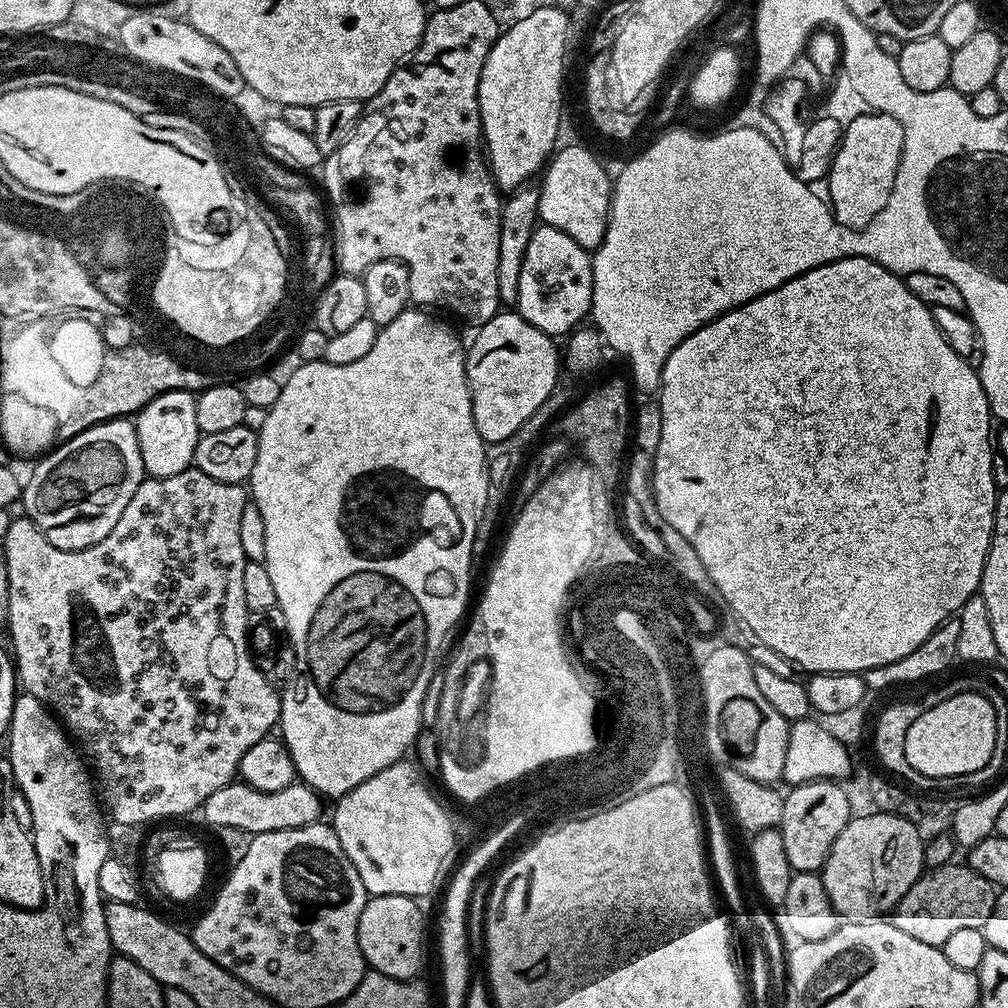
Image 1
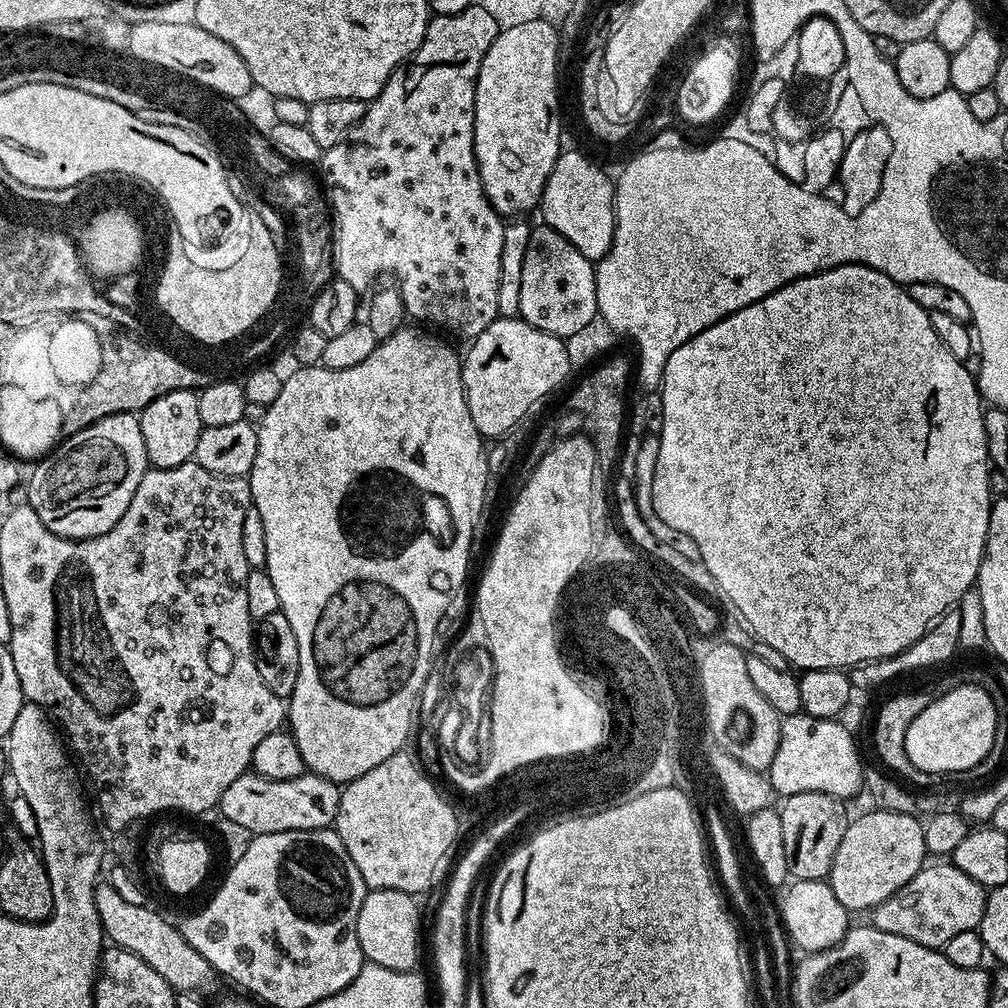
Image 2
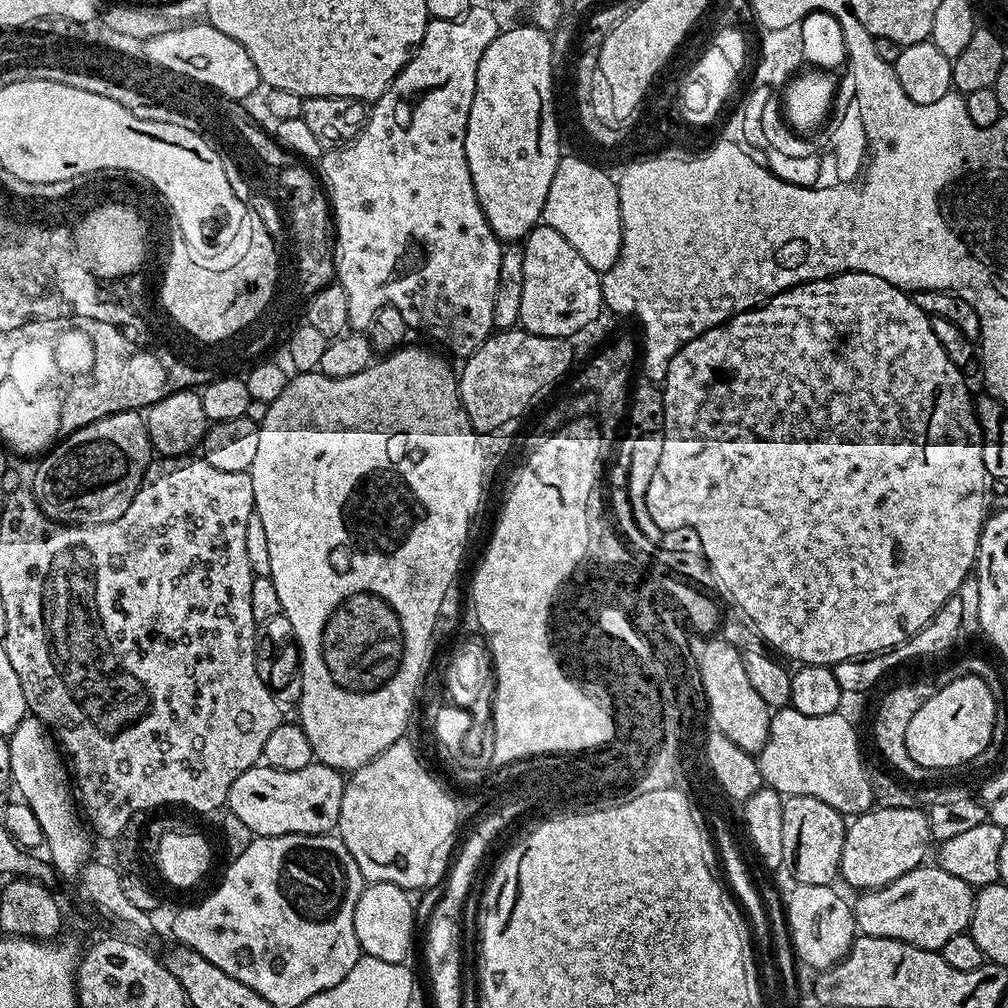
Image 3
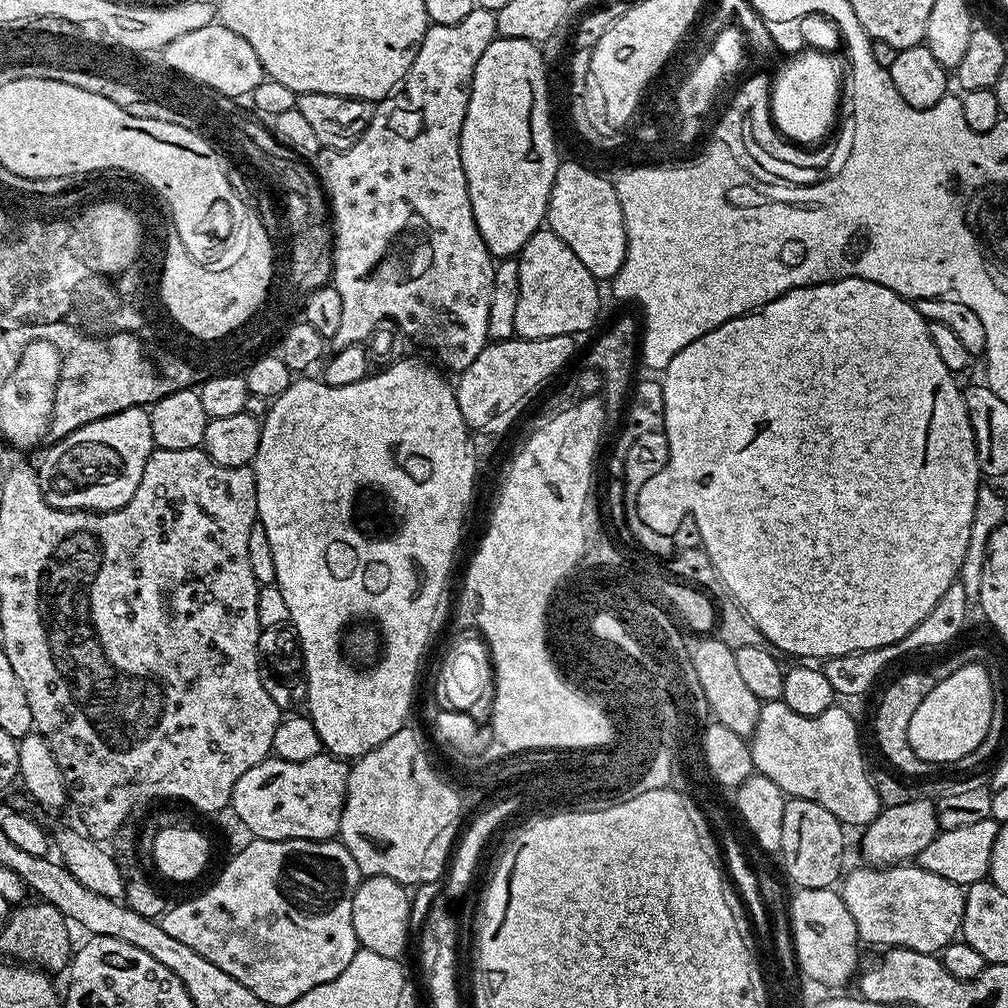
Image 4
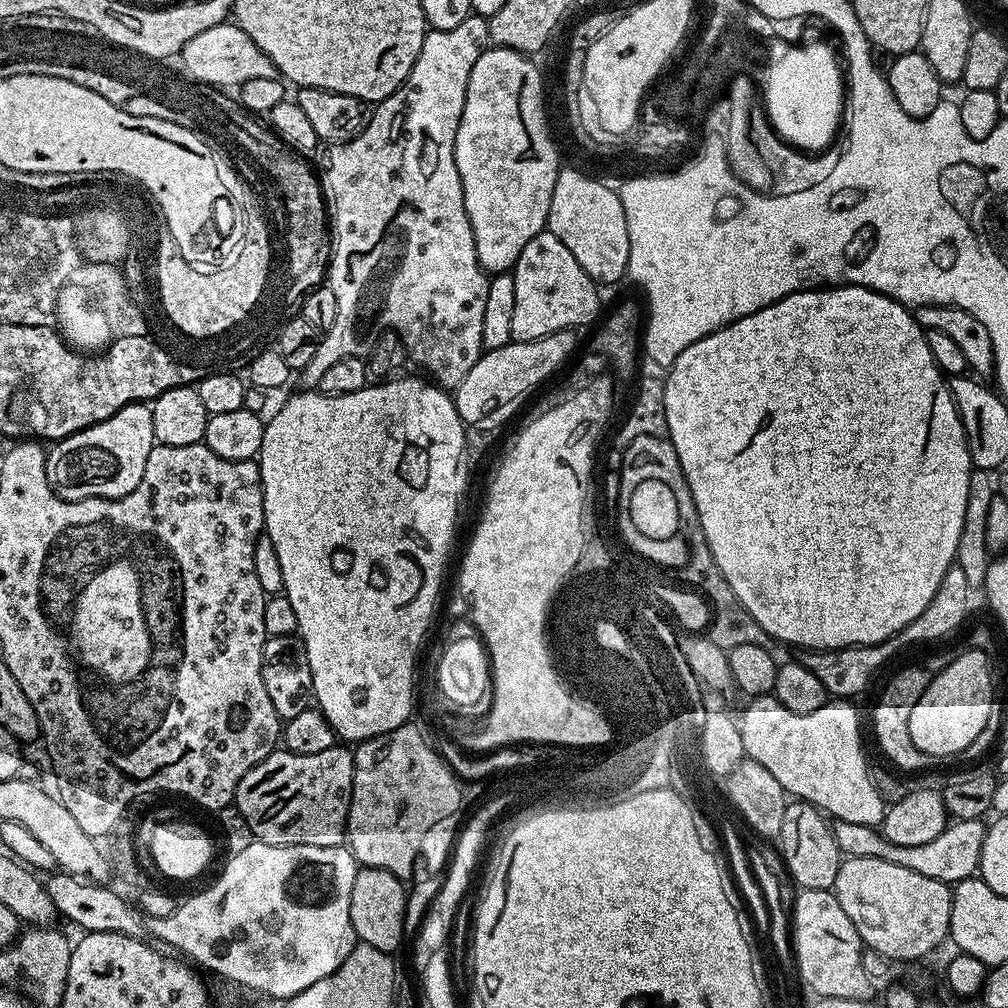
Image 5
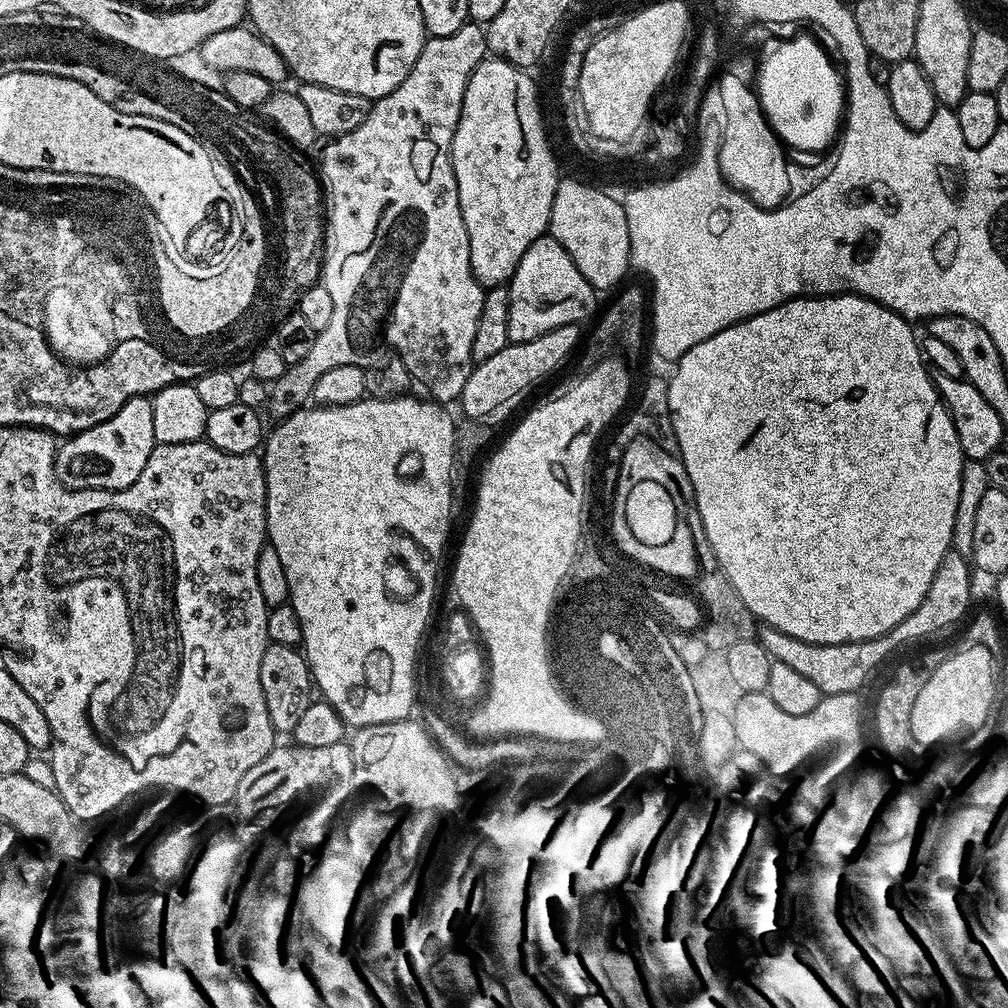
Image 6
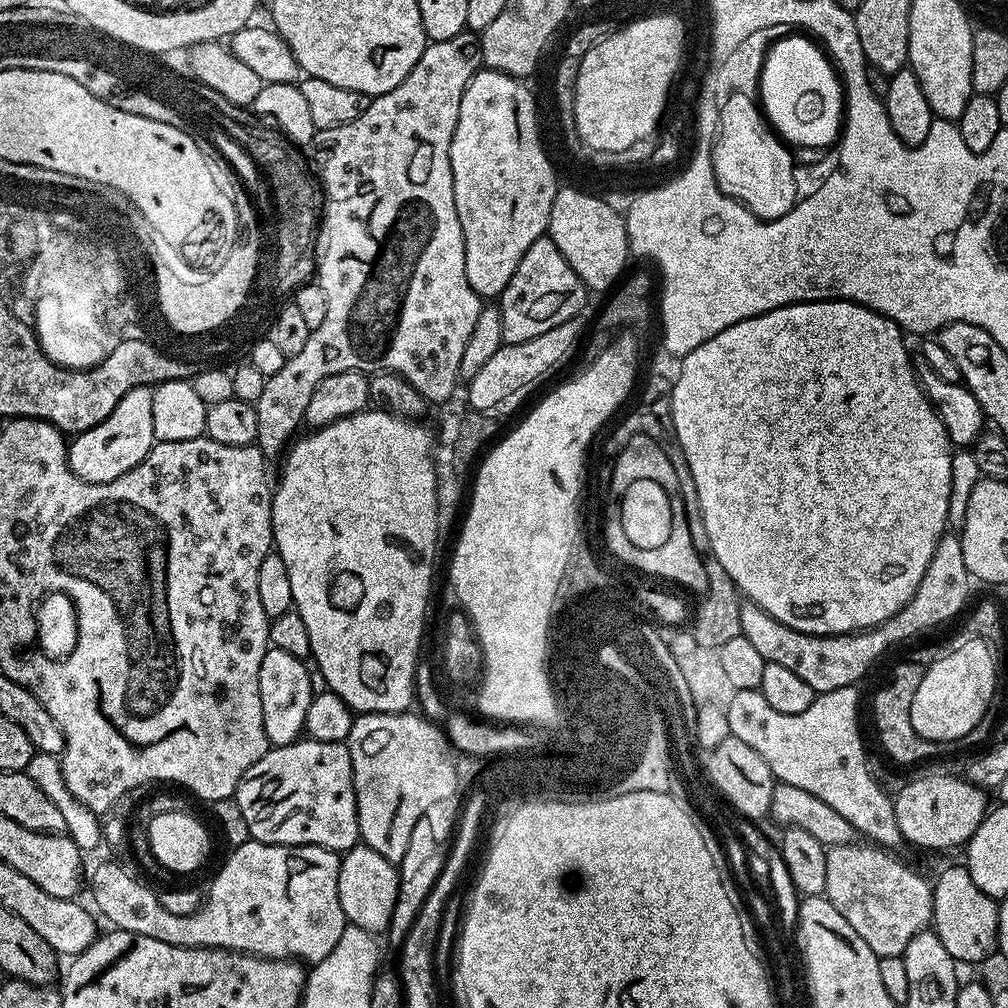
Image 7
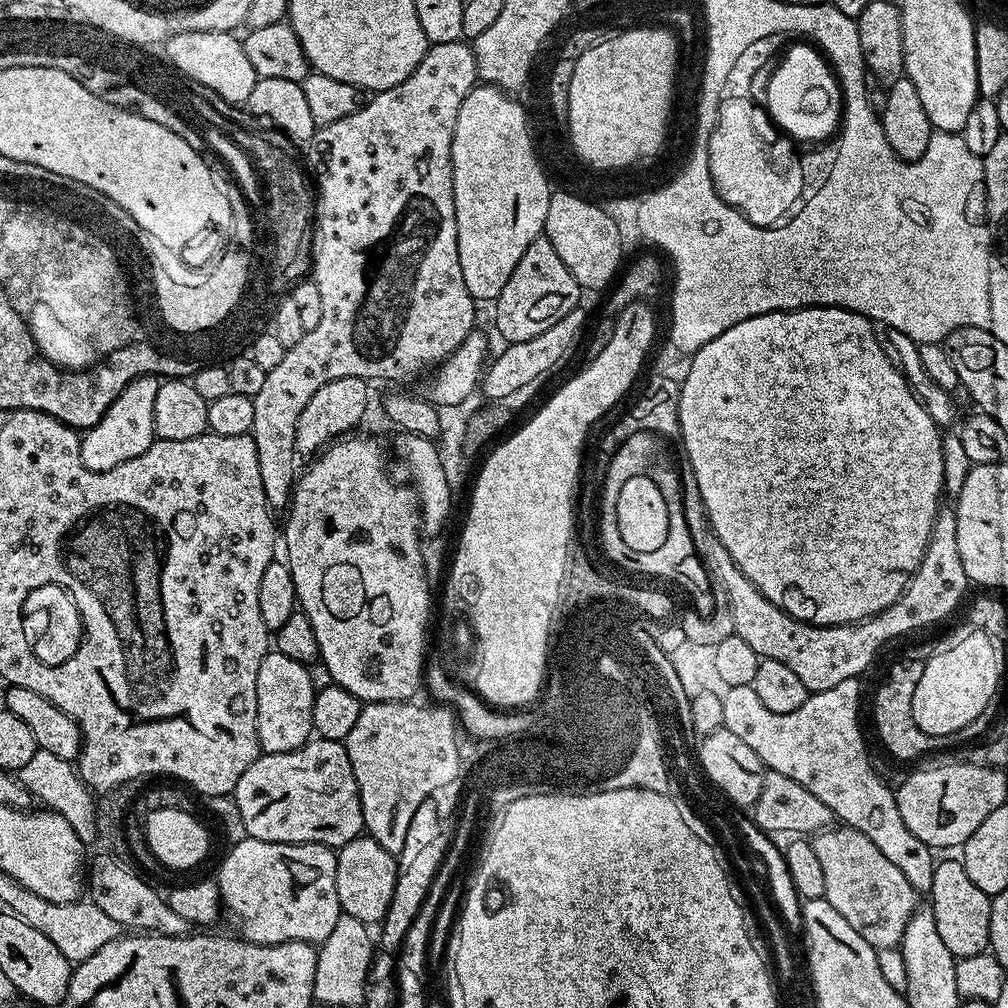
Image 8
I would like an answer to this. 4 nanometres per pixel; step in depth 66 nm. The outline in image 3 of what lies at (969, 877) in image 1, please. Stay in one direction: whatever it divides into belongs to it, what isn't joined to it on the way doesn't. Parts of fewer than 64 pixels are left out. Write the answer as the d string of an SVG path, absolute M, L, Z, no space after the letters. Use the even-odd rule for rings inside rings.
M921 866L914 872L907 872L893 884L885 888L874 888L863 893L860 901L854 904L855 918L859 931L865 936L894 938L919 948L938 950L950 942L958 933L965 931L972 923L972 911L976 897L971 884L946 874L938 866ZM908 887L912 887L912 900L924 904L920 912L928 920L904 920L904 903L908 900Z

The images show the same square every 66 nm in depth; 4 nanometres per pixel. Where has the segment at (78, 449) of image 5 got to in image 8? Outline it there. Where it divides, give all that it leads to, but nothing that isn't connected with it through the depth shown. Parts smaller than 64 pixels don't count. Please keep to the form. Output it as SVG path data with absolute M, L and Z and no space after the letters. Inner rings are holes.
M140 376L134 382L130 382L130 386L126 386L126 390L122 390L122 394L118 394L118 398L114 398L110 410L106 410L103 418L93 428L87 429L81 435L80 457L87 468L95 472L114 470L114 466L118 466L130 458L138 458L138 454L142 454L149 448L156 436L154 430L154 398L158 398L160 385L161 381L154 376Z

